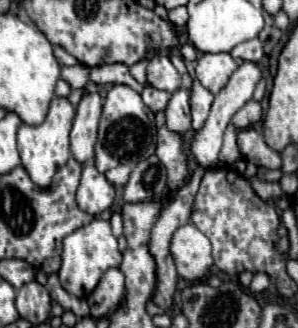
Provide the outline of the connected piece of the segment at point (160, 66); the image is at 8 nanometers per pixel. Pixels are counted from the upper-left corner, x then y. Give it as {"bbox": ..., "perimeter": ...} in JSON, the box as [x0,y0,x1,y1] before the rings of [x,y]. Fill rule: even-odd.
{"bbox":[148,53,180,93],"perimeter":[[[160,53],[158,57],[154,57],[148,65],[148,83],[156,89],[174,93],[180,87],[180,73],[174,69],[174,65],[170,63],[170,59]]]}

